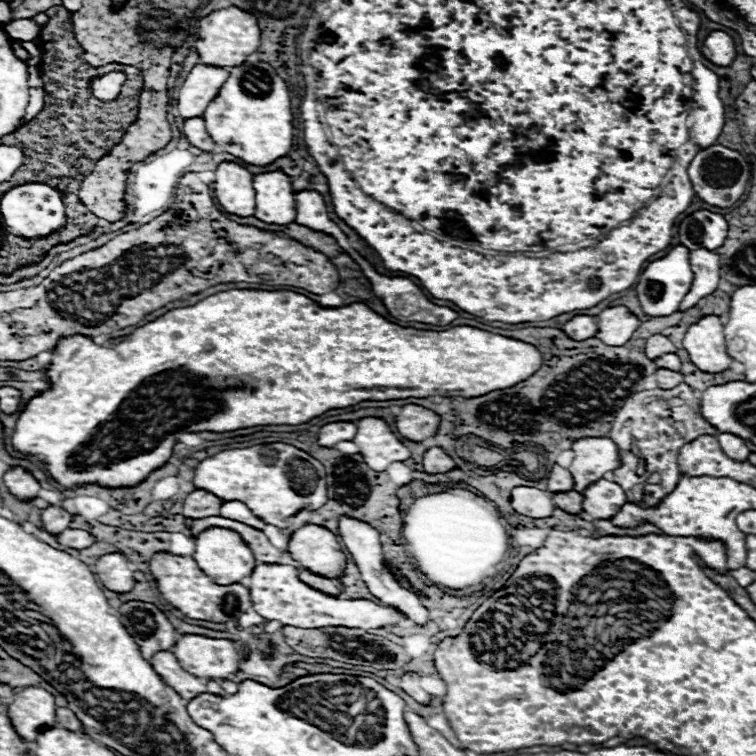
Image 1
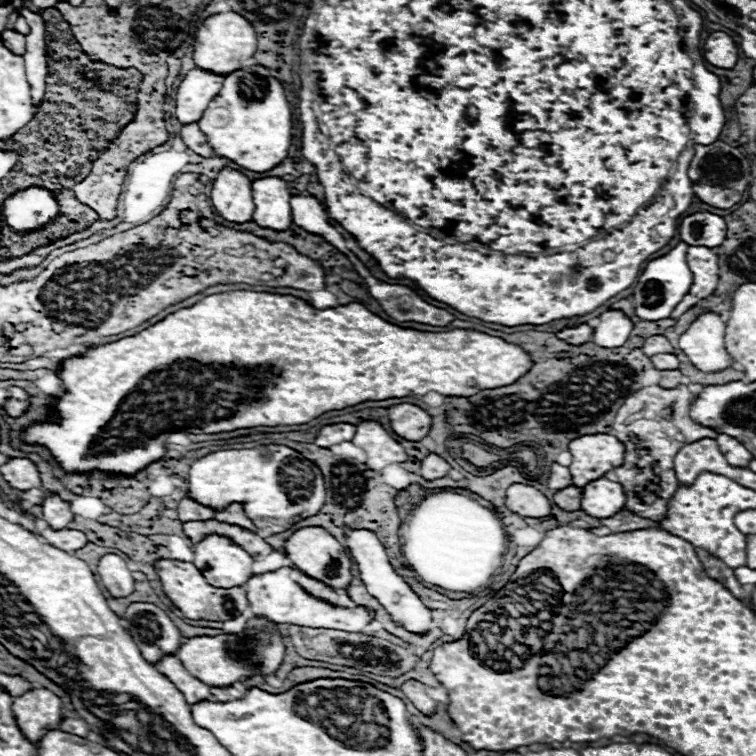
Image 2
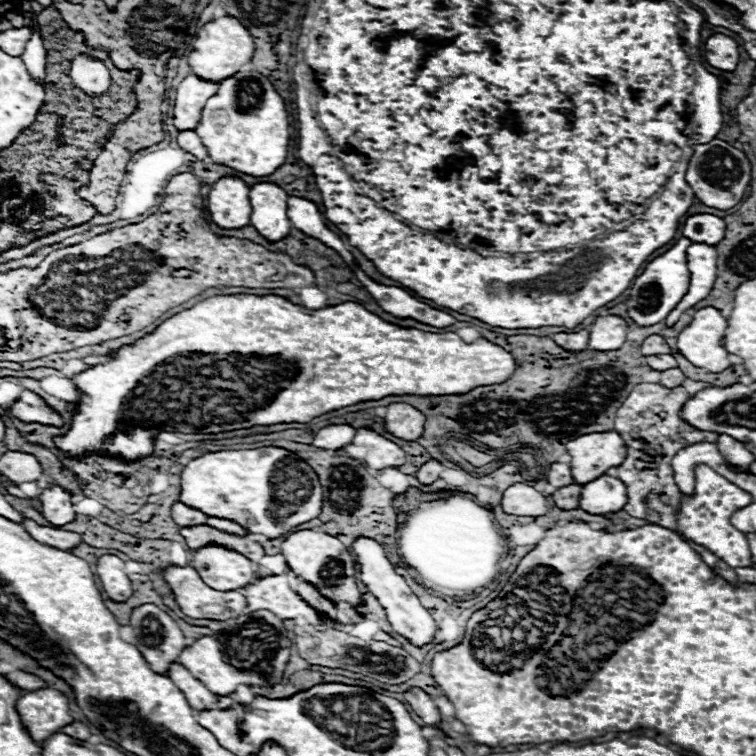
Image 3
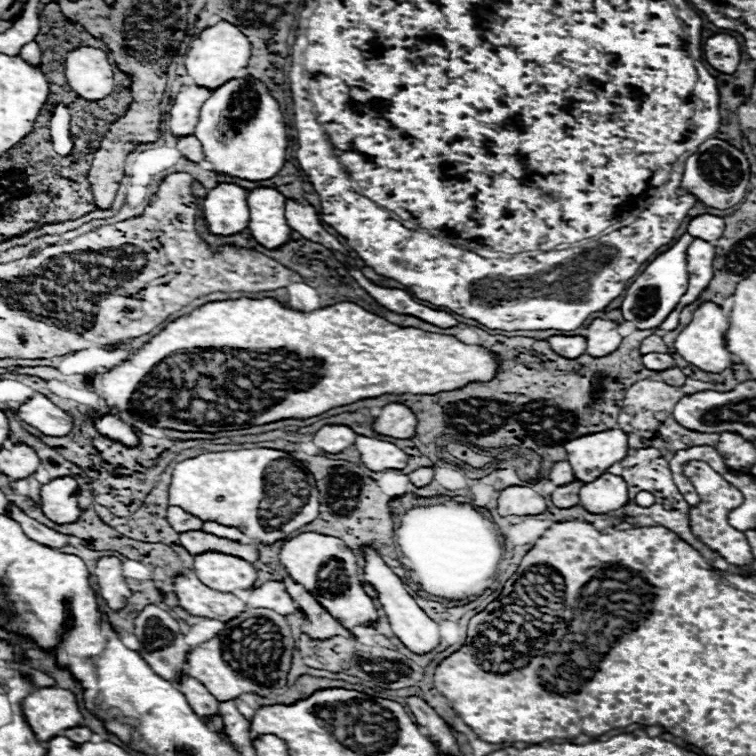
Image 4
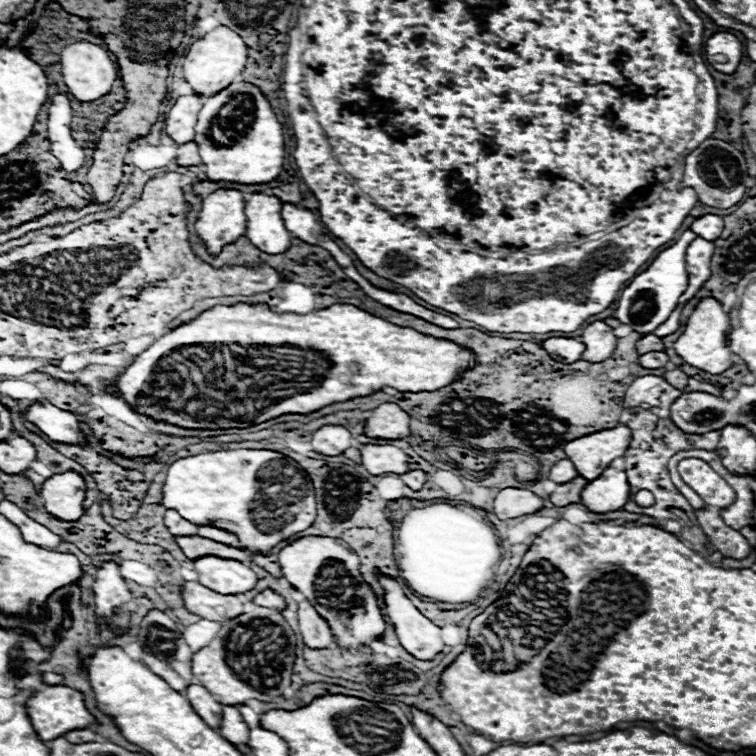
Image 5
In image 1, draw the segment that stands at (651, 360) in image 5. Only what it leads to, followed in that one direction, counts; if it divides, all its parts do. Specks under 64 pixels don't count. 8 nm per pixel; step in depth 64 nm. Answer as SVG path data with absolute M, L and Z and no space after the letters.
M664 354L664 356L658 356L658 358L654 358L654 362L656 362L656 366L658 368L668 368L668 370L676 370L676 372L680 372L680 358L676 356L676 354Z

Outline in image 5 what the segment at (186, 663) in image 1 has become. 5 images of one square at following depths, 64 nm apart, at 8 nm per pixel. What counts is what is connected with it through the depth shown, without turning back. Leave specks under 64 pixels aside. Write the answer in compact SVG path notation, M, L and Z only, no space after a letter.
M256 606L252 612L246 612L222 624L216 638L192 656L192 674L216 698L216 702L224 706L240 706L246 704L248 700L272 702L274 698L282 696L284 690L292 684L294 660L296 660L296 636L288 626L288 622L280 616L280 612Z

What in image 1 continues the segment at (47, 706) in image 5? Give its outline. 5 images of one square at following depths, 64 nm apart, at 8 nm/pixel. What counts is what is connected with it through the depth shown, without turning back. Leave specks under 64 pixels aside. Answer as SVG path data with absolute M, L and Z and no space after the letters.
M44 688L20 690L8 706L10 720L24 740L36 740L40 730L56 726L56 700Z

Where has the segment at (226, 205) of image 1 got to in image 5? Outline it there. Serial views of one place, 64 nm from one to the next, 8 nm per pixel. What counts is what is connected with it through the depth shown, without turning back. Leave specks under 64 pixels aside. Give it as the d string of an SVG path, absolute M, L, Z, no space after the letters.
M218 190L218 192L208 194L202 200L202 210L198 214L198 220L196 220L194 228L196 228L198 240L204 242L206 252L210 256L218 256L224 246L234 244L244 234L246 216L244 216L244 196L242 196L242 192L238 192L238 190Z

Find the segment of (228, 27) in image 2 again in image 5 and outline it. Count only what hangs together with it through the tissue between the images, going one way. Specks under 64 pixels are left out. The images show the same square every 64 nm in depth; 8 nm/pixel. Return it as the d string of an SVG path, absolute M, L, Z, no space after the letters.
M218 26L216 30L208 32L202 40L190 46L190 52L186 54L184 64L182 64L184 78L190 84L194 94L200 94L200 96L218 94L220 90L224 90L224 86L230 86L240 76L240 72L246 66L246 58L248 54L246 54L244 40L230 28Z

